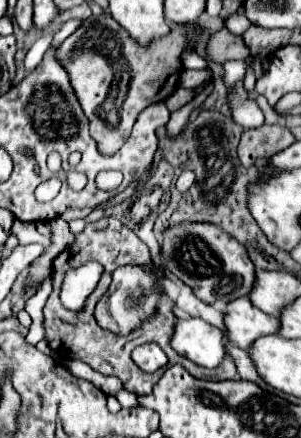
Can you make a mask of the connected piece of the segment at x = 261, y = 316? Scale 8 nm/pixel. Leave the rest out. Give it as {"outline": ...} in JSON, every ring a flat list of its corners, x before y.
{"outline":[[239,298,227,304,225,326,229,330,231,342,247,350,259,336,277,334,279,318,273,318,251,304,249,298]]}

